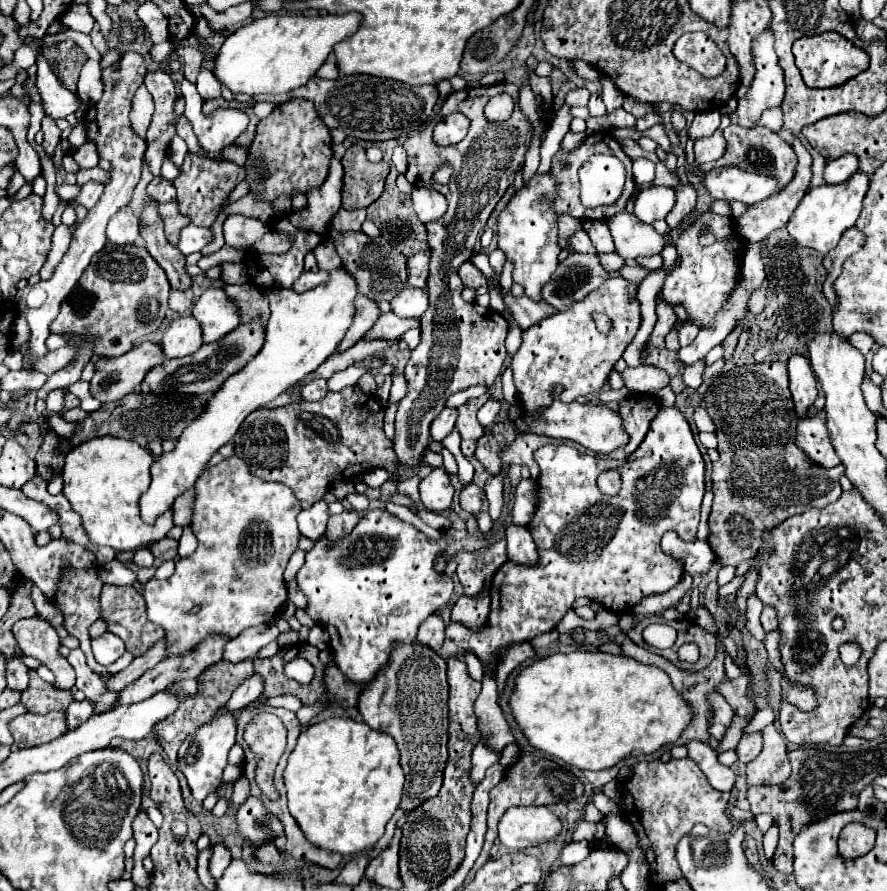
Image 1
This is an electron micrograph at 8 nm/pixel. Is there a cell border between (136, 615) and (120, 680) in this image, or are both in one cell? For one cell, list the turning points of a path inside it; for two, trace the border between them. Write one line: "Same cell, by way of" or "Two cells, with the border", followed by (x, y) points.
Two cells, with the border (135, 657), (143, 655), (151, 647), (151, 644), (153, 642), (158, 642), (159, 640), (165, 638)

